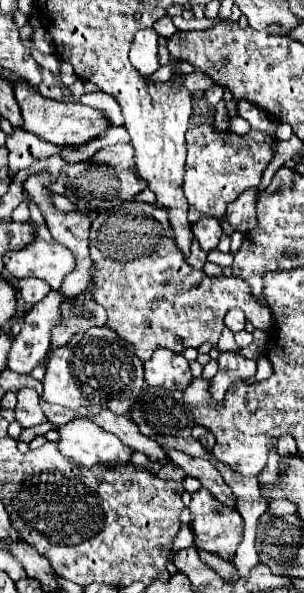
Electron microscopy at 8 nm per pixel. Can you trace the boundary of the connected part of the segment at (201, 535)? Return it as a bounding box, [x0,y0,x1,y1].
[188,488,244,560]

